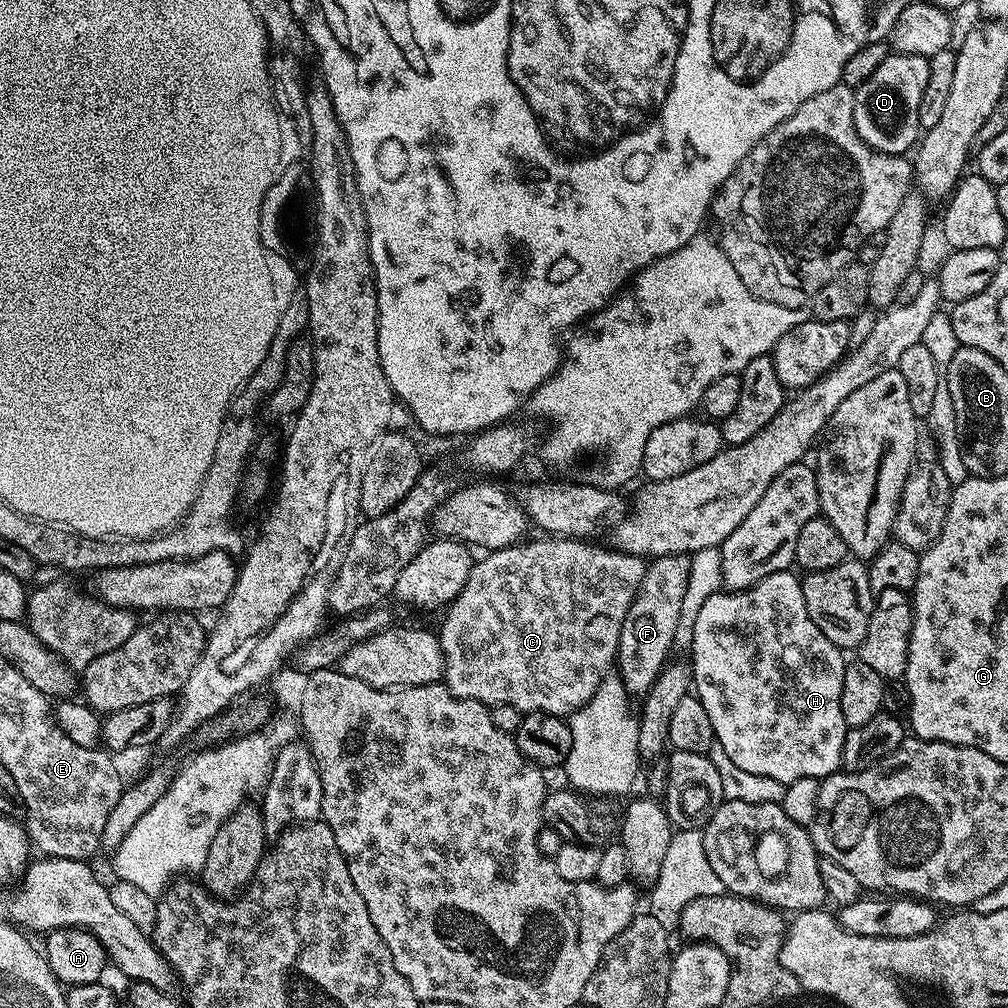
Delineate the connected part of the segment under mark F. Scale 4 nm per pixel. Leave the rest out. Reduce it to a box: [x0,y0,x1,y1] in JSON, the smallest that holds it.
[615,554,693,697]

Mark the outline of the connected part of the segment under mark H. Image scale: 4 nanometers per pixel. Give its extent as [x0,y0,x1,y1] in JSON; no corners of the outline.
[690,571,846,786]

